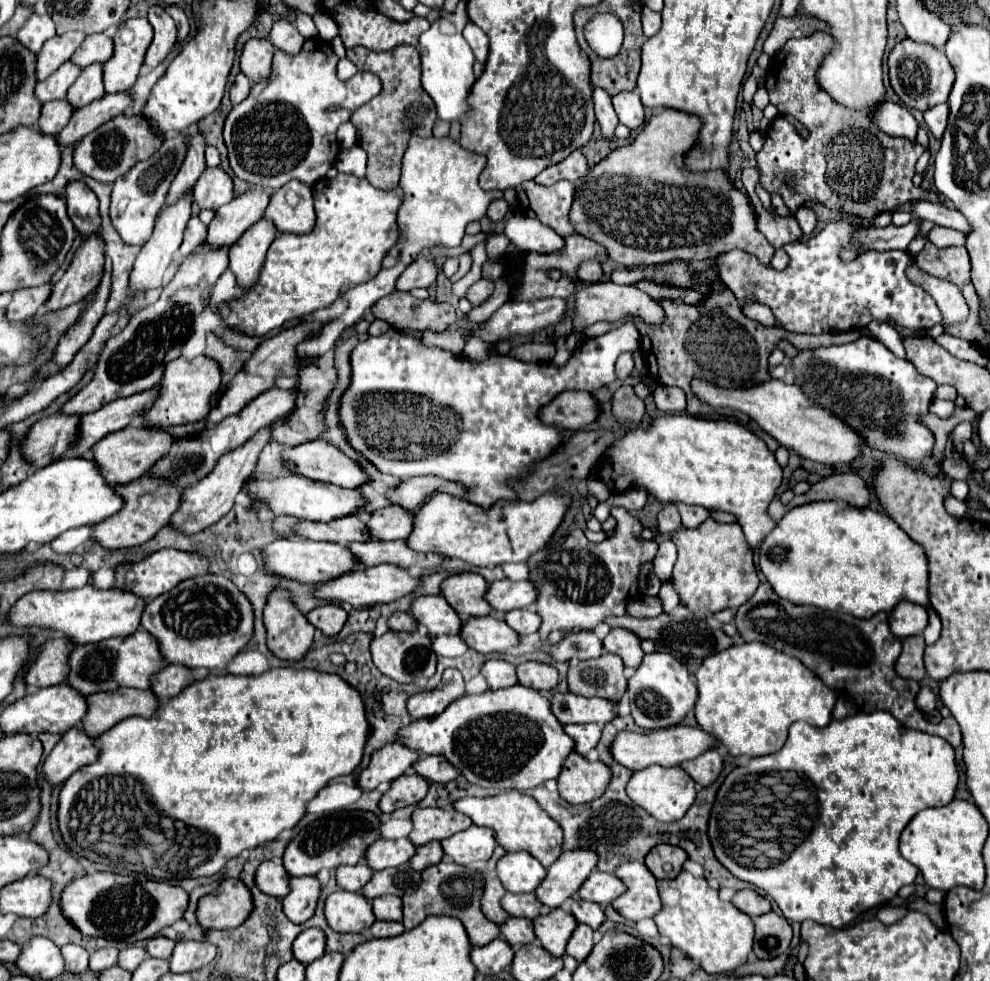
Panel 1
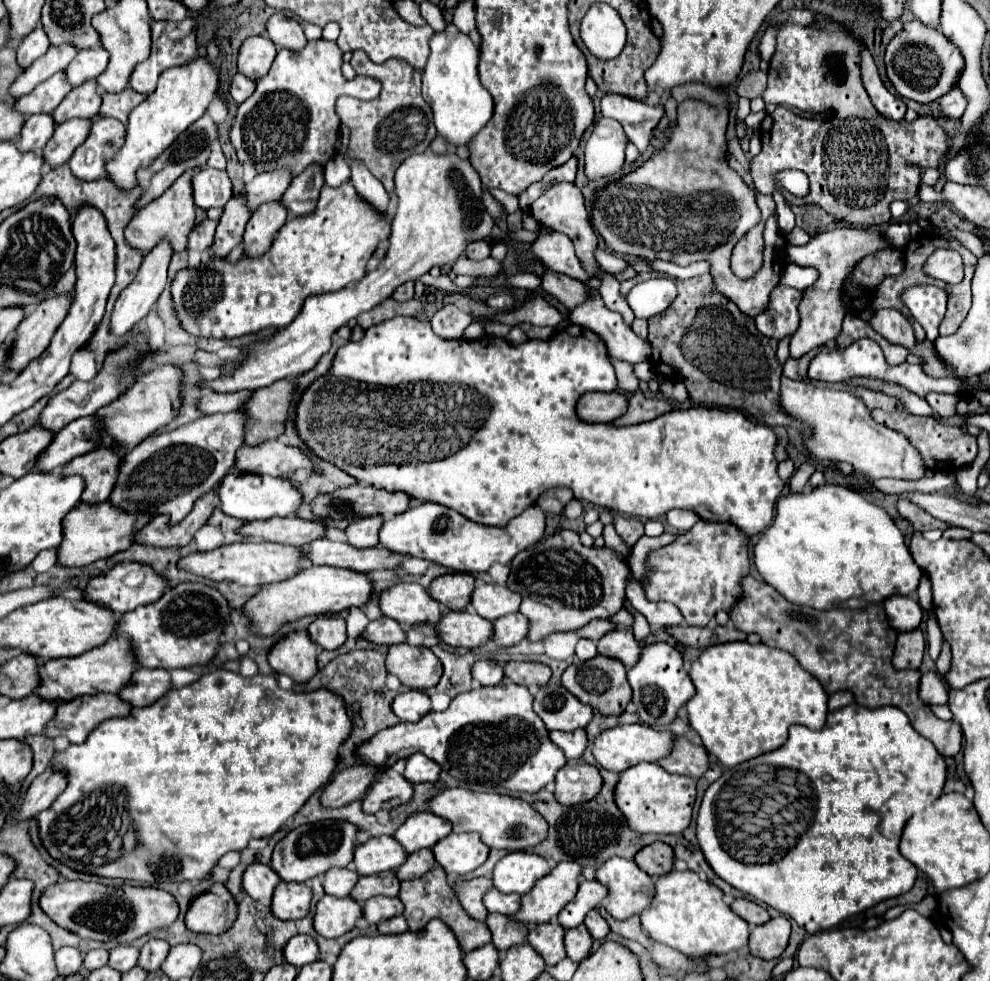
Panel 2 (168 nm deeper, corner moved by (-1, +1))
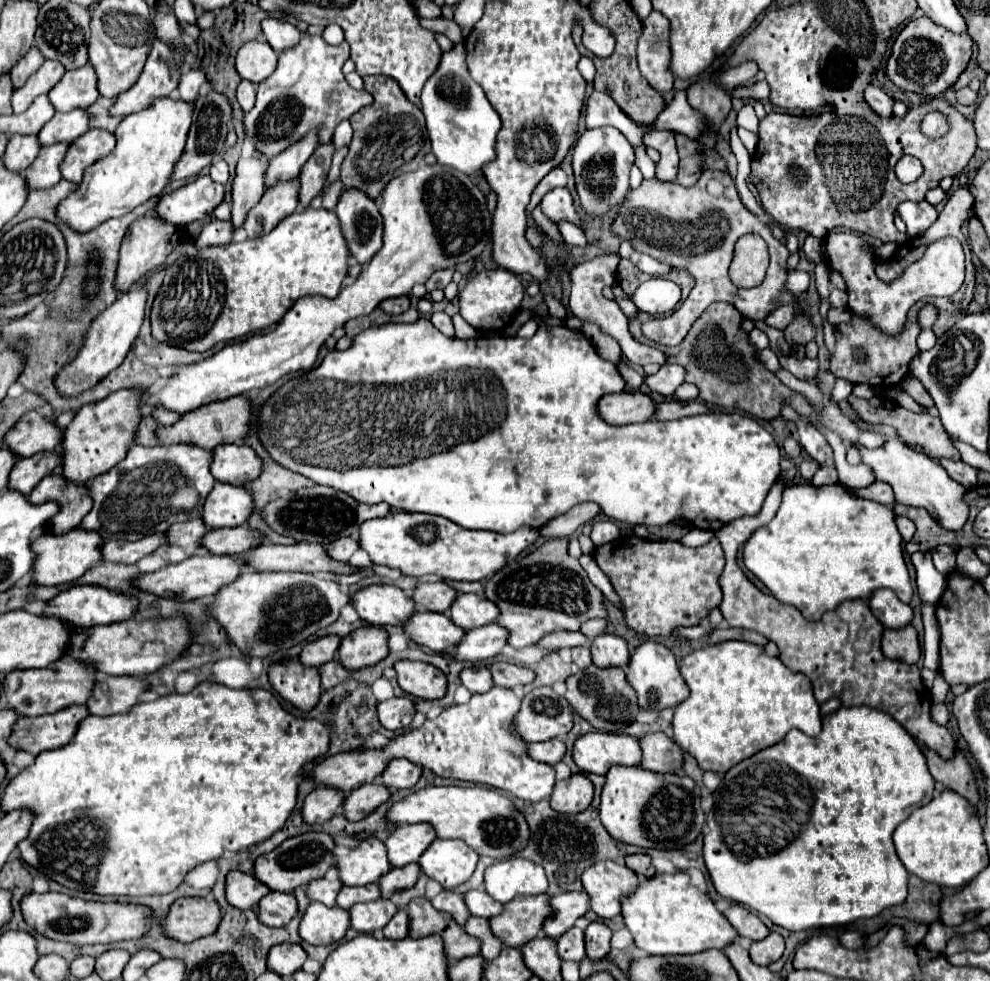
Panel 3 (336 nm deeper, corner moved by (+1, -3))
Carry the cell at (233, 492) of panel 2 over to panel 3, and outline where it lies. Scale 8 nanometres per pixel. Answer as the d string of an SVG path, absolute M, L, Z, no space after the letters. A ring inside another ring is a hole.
M214 484L214 490L208 494L206 502L204 502L204 512L202 518L206 522L206 526L210 528L232 528L232 526L244 526L250 516L254 514L256 502L254 502L254 492L250 490L250 486L234 486L234 484Z

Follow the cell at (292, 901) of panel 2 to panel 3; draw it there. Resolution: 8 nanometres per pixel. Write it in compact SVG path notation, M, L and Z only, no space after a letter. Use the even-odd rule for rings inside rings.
M270 892L258 902L258 918L266 926L286 926L298 912L298 902L292 892Z

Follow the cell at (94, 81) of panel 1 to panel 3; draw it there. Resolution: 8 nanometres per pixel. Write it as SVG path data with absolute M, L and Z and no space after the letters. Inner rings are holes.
M74 108L74 112L56 112L50 122L38 134L42 146L56 142L74 142L78 136L88 132L90 124L86 120L86 108Z

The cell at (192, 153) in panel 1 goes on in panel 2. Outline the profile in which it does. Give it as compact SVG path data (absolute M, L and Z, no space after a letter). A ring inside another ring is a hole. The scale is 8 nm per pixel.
M184 172L160 198L152 200L150 204L142 206L136 216L128 222L124 236L130 248L140 250L142 254L150 252L160 242L168 242L174 252L182 252L188 246L188 234L194 228L194 200L192 200L192 176L194 172Z

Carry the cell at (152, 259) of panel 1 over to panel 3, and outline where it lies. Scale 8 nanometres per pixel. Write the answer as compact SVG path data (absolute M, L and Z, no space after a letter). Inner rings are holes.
M146 284L132 286L128 292L122 292L116 302L106 308L90 326L86 334L84 348L78 352L78 356L56 376L56 388L64 396L76 396L88 388L92 388L98 380L102 380L108 372L118 368L126 354L132 348L132 342L136 340L140 326L144 322L144 310L146 310L146 300L148 300L148 290Z

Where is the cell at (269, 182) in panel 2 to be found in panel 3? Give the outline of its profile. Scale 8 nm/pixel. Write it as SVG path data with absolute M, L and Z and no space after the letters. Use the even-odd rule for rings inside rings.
M312 130L306 138L302 138L300 142L296 142L290 148L286 148L286 152L272 158L268 164L268 170L266 170L264 186L270 188L270 186L276 186L278 182L288 182L288 180L298 178L304 162L312 156L316 146L318 146L316 132Z

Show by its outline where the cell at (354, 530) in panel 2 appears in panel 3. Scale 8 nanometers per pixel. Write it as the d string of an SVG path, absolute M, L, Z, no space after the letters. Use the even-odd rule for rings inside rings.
M342 538L342 540L334 540L332 544L326 546L326 552L330 554L330 558L334 560L350 560L350 556L358 550L358 540L356 538Z

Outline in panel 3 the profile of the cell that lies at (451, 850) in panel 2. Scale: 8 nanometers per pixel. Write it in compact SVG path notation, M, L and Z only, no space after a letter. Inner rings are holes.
M436 838L418 860L422 872L438 880L446 890L452 890L466 882L478 864L478 854L462 844L462 840L440 840Z

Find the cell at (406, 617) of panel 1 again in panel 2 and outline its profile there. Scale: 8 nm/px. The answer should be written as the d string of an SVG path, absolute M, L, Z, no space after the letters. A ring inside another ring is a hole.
M386 616L370 622L364 632L362 638L374 642L374 644L384 644L384 646L394 646L406 640L406 634L402 630L400 624L396 624L396 620L388 620Z

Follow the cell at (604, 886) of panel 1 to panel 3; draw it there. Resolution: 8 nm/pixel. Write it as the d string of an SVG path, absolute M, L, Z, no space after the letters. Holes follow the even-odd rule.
M562 892L552 898L552 916L544 922L544 934L550 938L560 938L568 932L574 922L584 916L590 908L590 896L586 892Z

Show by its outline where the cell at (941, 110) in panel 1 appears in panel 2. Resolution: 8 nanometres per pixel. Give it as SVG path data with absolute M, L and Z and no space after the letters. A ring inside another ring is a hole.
M958 88L950 90L948 94L944 94L944 96L940 98L942 112L944 112L948 118L960 118L960 116L964 114L964 110L966 110L966 104L968 104L968 100L966 100L966 96L964 96Z

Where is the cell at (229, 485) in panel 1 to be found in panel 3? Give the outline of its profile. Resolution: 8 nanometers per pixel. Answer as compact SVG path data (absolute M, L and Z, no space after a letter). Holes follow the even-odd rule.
M156 532L150 536L144 536L142 540L110 540L102 548L104 560L110 562L122 562L122 564L136 564L140 558L152 554L156 548L168 544L168 534Z

